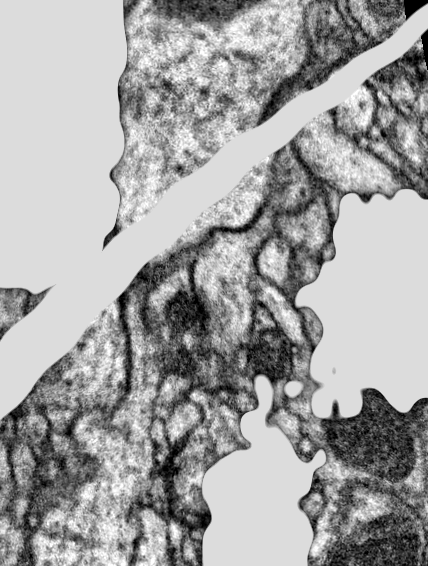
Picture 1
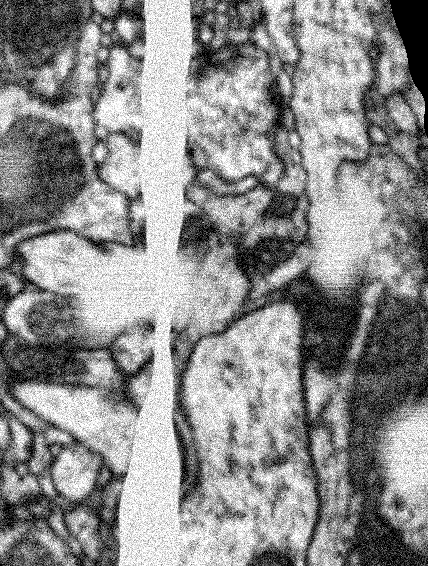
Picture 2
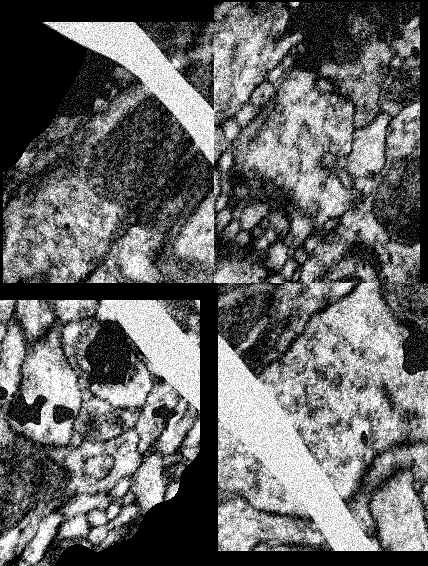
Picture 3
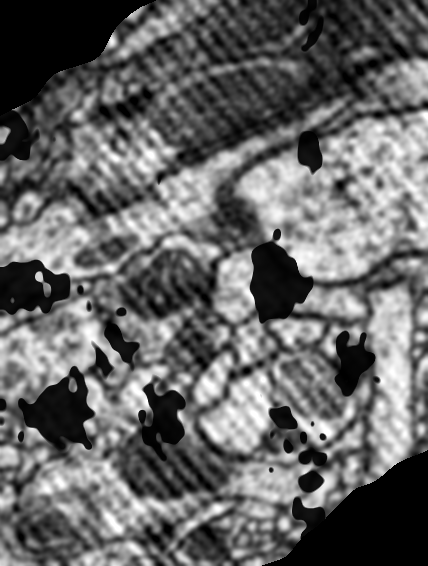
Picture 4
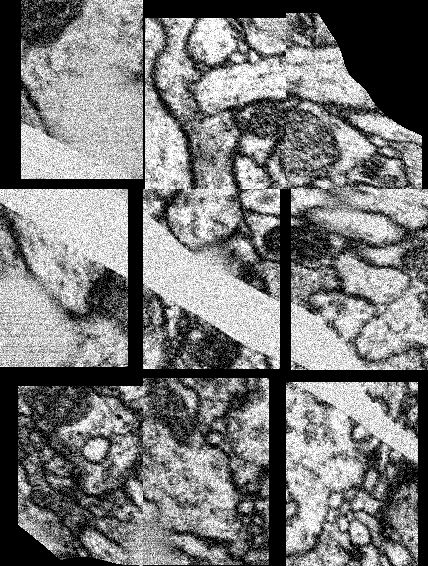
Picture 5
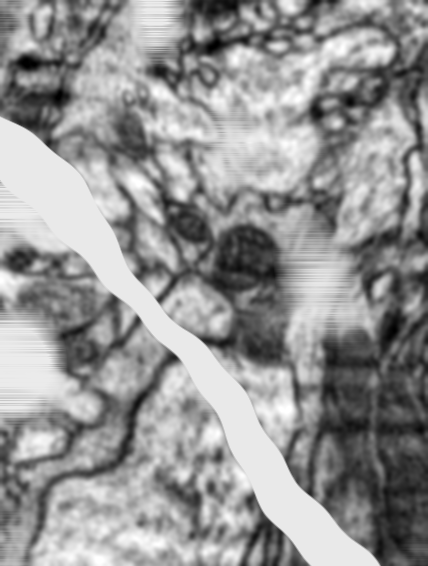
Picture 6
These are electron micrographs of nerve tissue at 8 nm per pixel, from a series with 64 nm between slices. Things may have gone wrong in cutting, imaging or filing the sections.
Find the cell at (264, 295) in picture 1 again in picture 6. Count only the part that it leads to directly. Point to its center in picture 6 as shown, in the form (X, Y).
(145, 192)

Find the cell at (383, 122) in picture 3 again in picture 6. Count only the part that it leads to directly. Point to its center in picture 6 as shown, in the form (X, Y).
(171, 160)

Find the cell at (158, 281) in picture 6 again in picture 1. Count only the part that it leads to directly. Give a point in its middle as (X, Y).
(307, 226)

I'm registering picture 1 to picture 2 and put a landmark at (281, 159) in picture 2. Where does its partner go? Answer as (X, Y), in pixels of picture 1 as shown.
(183, 412)

